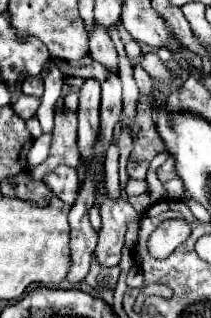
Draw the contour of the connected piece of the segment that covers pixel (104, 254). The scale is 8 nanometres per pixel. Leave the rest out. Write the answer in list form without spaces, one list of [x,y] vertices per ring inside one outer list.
[[[124,198],[118,202],[104,202],[100,208],[102,228],[98,232],[96,258],[102,266],[116,266],[120,262],[120,250],[124,246],[124,234],[128,222],[138,222],[142,218]]]

